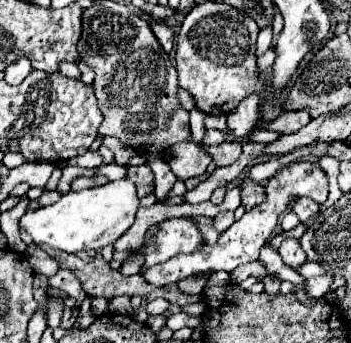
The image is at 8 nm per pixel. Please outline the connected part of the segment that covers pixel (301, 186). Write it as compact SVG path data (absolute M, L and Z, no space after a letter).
M299 161L299 163L291 163L287 167L283 167L281 171L277 171L277 175L269 179L269 183L265 186L266 200L261 205L246 211L241 219L235 221L227 231L219 233L217 245L207 245L203 241L203 245L189 254L178 254L165 261L165 263L157 263L149 269L141 271L141 277L145 277L151 285L169 285L169 283L177 283L189 275L195 273L205 273L205 271L233 271L235 267L258 260L262 246L270 239L270 235L275 229L279 216L286 210L286 205L291 202L291 197L309 197L317 203L325 203L327 201L327 193L329 193L329 181L323 169L315 167L313 163L307 161Z

